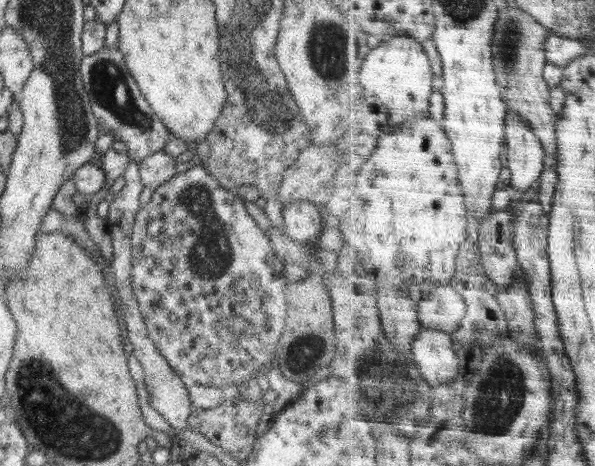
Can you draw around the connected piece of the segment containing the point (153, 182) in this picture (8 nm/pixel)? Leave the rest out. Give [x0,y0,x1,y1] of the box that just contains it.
[139,151,176,189]

